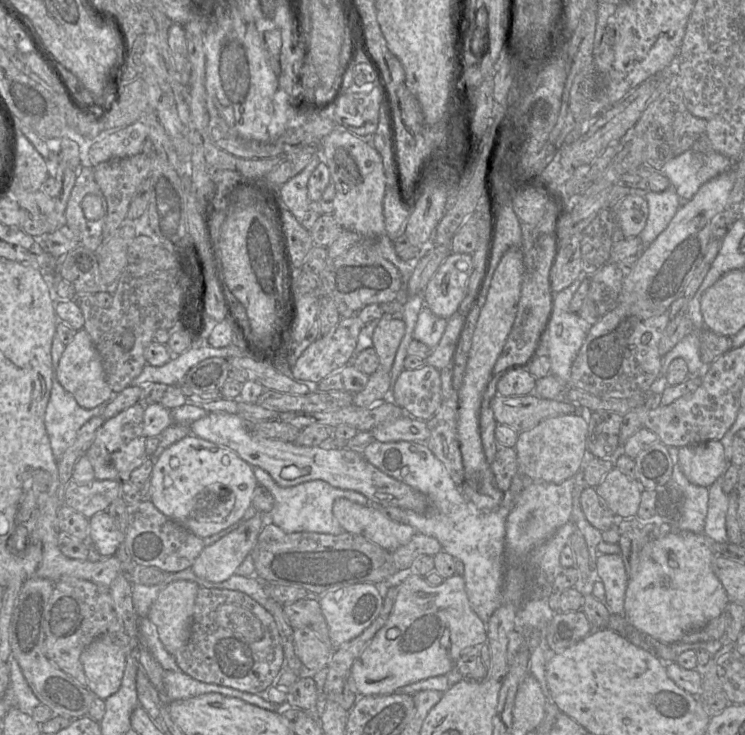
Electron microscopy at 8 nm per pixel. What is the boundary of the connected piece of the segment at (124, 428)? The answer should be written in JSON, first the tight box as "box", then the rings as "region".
{"box":[85,403,149,481],"region":[[[136,403],[105,420],[97,430],[92,445],[85,453],[94,468],[96,479],[129,481],[131,472],[149,457],[145,449],[147,437],[143,432],[144,410],[143,403]]]}

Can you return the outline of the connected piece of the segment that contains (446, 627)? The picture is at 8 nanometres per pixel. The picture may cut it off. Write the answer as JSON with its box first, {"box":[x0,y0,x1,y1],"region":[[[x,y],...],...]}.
{"box":[351,571,487,696],"region":[[[411,571],[406,574],[404,579],[398,585],[398,594],[392,608],[392,611],[385,623],[385,625],[376,633],[370,644],[365,648],[362,654],[354,661],[351,668],[351,675],[354,679],[356,690],[359,696],[369,695],[388,695],[392,694],[396,689],[424,680],[430,677],[444,675],[450,672],[457,666],[458,660],[463,657],[463,654],[467,654],[466,648],[471,648],[475,645],[479,645],[487,642],[487,624],[484,623],[478,615],[472,609],[465,589],[465,581],[463,576],[454,575],[452,577],[444,579],[444,581],[437,586],[430,586],[424,577]]]}

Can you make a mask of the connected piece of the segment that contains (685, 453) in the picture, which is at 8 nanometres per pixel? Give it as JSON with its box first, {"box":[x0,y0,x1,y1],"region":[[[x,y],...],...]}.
{"box":[678,440,726,488],"region":[[[710,440],[679,448],[678,460],[687,480],[709,488],[726,472],[724,446],[720,440]]]}

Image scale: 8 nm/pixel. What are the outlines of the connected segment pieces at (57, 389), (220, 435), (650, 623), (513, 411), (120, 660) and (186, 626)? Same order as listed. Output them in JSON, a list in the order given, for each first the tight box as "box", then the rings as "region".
[{"box":[44,333,111,460],"region":[[[55,333],[51,346],[52,389],[45,411],[44,422],[52,453],[56,460],[60,459],[66,449],[74,442],[79,429],[92,417],[101,415],[111,402],[111,400],[104,401],[92,409],[85,409],[59,383],[57,368],[65,346]]]},{"box":[189,413,428,514],"region":[[[208,413],[192,422],[189,428],[190,434],[225,446],[252,467],[262,468],[281,487],[323,480],[333,487],[359,492],[376,504],[409,509],[419,514],[427,510],[428,502],[422,493],[370,464],[360,450],[336,446],[299,446],[294,442],[261,437],[251,432],[249,424],[241,417],[229,413]]]},{"box":[624,531,729,644],"region":[[[680,531],[669,532],[643,546],[636,559],[636,573],[628,581],[624,599],[625,617],[636,630],[662,643],[672,644],[679,642],[684,635],[704,627],[724,611],[729,598],[712,568],[713,541],[704,533]]]},{"box":[491,394,582,433],"region":[[[536,394],[502,396],[491,400],[491,409],[497,424],[506,425],[521,433],[537,426],[544,419],[579,413],[582,407],[565,399],[548,400]]]},{"box":[80,635,126,700],"region":[[[108,635],[94,639],[80,655],[80,662],[93,694],[105,700],[115,694],[122,683],[126,656]]]},{"box":[147,581,198,656],"region":[[[193,581],[169,583],[158,594],[147,615],[156,626],[164,648],[172,656],[189,640],[198,589]]]}]

